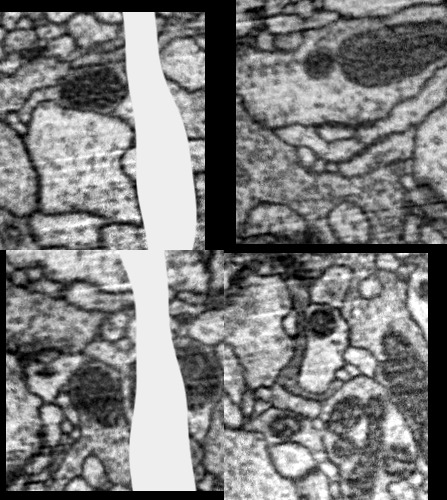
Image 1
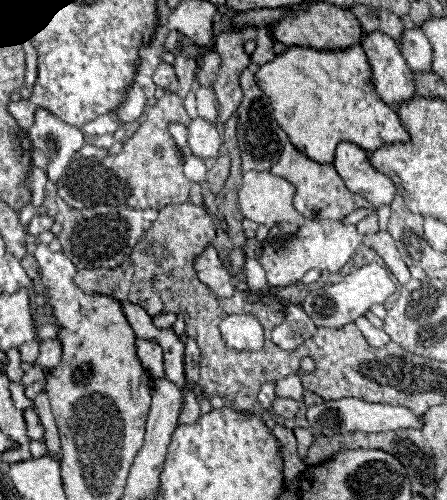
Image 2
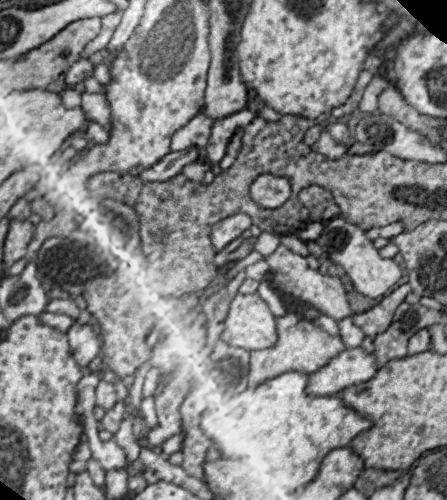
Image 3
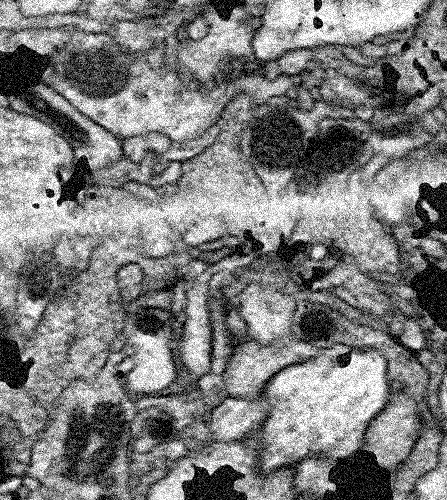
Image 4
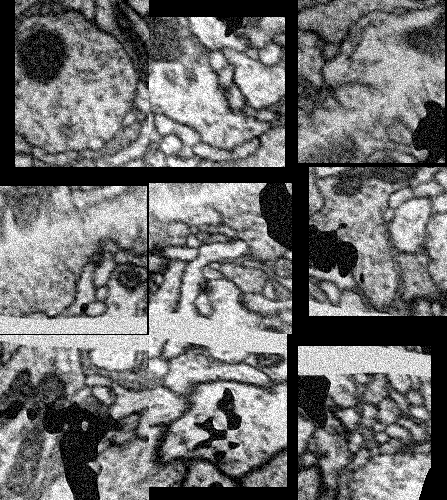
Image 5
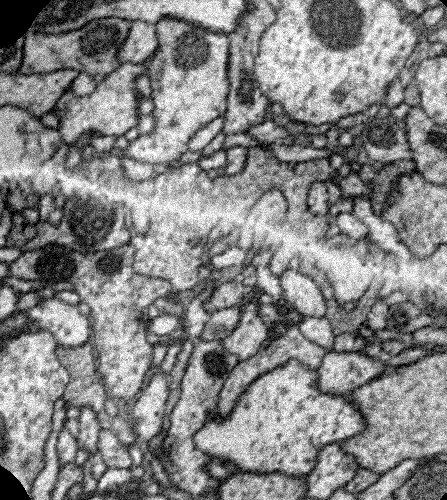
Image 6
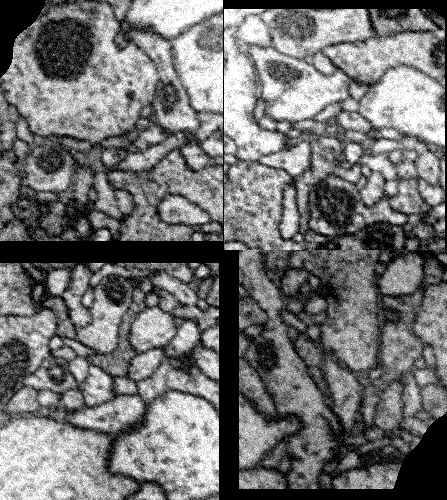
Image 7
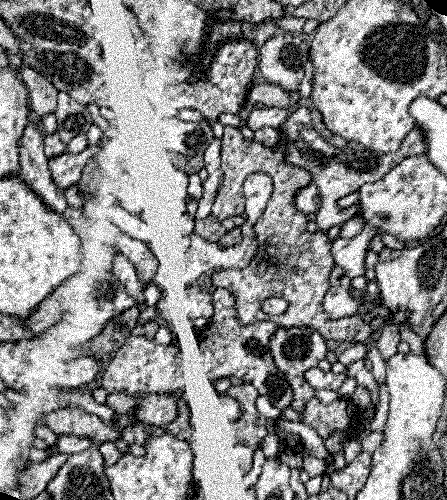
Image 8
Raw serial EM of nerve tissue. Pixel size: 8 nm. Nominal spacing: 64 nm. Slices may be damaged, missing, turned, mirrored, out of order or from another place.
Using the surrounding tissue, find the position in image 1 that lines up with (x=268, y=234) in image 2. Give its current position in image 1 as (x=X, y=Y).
(x=225, y=297)

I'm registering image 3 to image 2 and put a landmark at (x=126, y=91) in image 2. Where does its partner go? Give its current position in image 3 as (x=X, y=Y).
(x=75, y=362)

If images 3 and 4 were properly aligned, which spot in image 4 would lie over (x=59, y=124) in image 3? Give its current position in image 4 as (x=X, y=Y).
(x=221, y=37)

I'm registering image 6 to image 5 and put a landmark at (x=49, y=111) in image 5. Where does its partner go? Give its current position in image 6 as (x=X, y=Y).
(x=349, y=70)

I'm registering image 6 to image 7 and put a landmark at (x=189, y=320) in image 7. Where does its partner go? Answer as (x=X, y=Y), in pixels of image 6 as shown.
(x=258, y=298)

